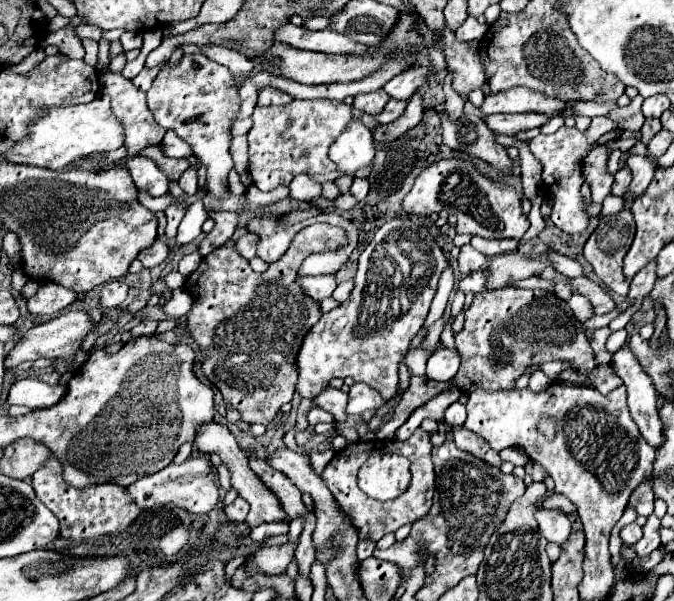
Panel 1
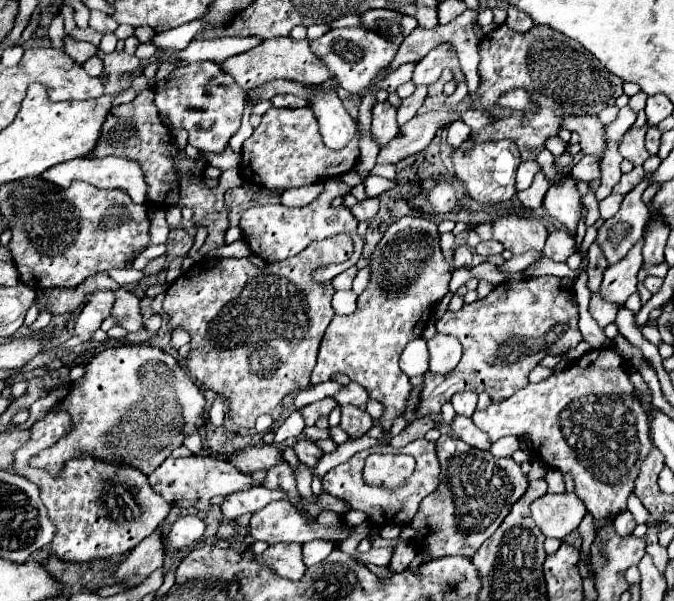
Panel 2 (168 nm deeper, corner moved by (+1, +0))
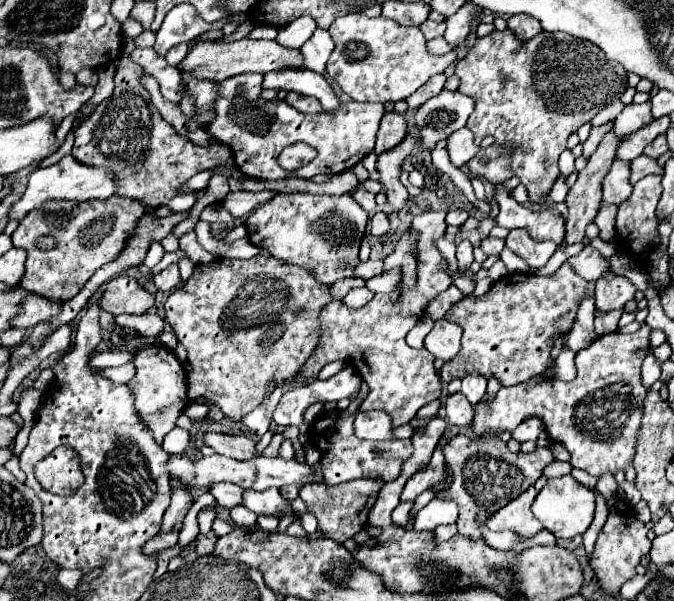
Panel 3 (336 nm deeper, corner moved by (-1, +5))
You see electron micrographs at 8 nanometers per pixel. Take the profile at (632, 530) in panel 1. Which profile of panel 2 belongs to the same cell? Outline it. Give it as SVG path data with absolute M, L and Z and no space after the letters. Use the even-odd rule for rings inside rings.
M625 509L623 513L619 513L617 517L615 517L615 521L613 521L613 527L615 527L615 531L619 533L619 535L631 535L633 533L633 529L635 529L635 519L633 519L633 515L629 513L629 509Z

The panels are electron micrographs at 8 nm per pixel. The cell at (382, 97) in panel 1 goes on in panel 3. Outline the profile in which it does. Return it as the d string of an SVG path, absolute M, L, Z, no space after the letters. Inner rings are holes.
M397 110L385 112L381 118L381 126L377 130L377 142L375 142L375 154L381 154L393 146L397 146L407 134L407 122L403 114Z

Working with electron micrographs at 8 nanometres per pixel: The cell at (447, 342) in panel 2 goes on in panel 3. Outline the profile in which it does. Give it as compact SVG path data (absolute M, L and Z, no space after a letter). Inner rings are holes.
M437 320L435 328L425 338L425 348L435 358L449 362L461 350L461 328L447 322L447 320Z

